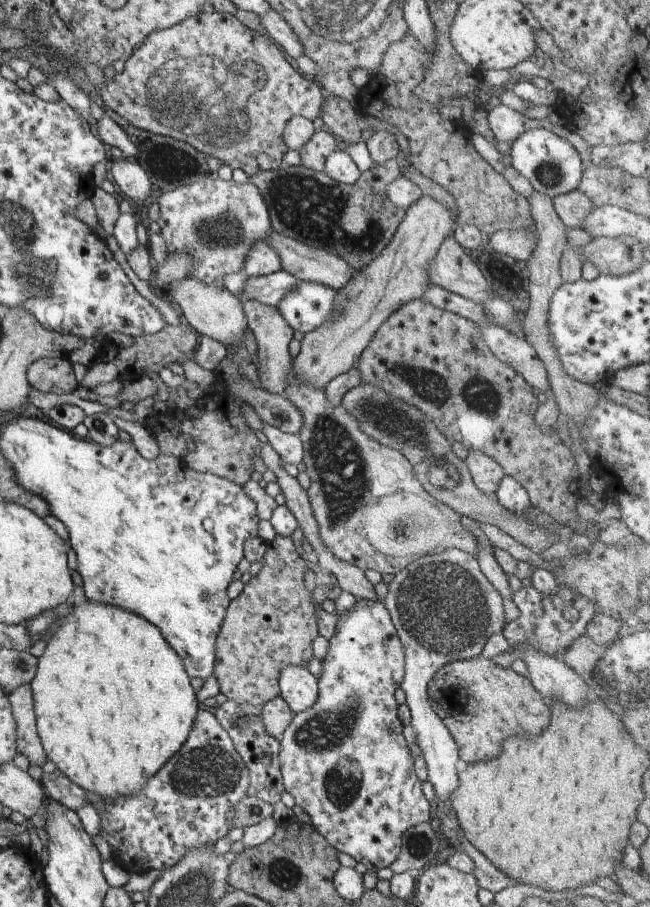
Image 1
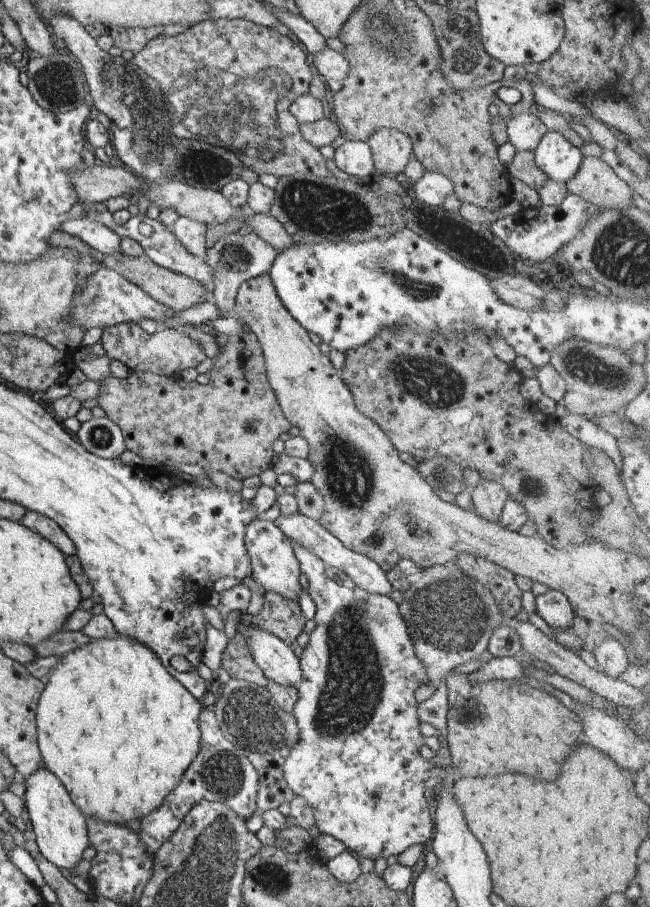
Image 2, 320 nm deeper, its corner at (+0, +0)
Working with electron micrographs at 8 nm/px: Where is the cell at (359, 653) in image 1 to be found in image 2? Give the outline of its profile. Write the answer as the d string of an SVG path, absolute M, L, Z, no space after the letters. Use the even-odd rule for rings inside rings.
M292 541L294 552L299 560L301 572L306 574L309 581L308 590L306 590L315 602L316 613L314 616L316 627L309 634L310 638L302 654L299 656L302 678L297 684L297 701L293 708L293 715L297 722L299 733L298 740L291 748L290 756L287 756L286 764L283 764L283 775L290 790L296 797L302 797L313 806L315 822L319 831L324 835L330 835L340 840L346 845L346 848L354 850L360 854L362 858L372 859L390 858L390 856L399 856L409 846L424 844L426 840L432 836L432 814L428 809L428 802L424 797L424 782L431 777L435 766L431 761L422 757L420 748L424 746L424 735L420 733L419 714L417 704L419 703L415 697L415 690L421 684L427 682L427 668L425 664L418 658L413 645L409 626L403 619L398 604L387 595L378 593L369 593L359 586L347 586L338 584L333 579L326 577L324 569L326 565L314 553L311 553L306 547Z

